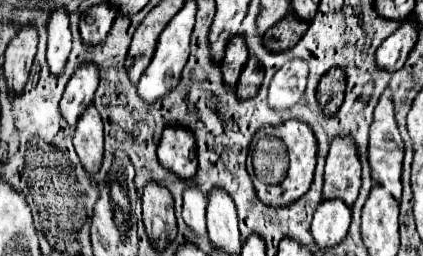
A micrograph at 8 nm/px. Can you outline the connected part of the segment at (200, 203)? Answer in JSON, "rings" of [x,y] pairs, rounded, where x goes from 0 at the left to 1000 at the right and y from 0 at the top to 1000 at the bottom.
{"rings":[[[444,727],[430,758],[430,852],[463,906],[487,914],[487,773],[468,727]]]}

